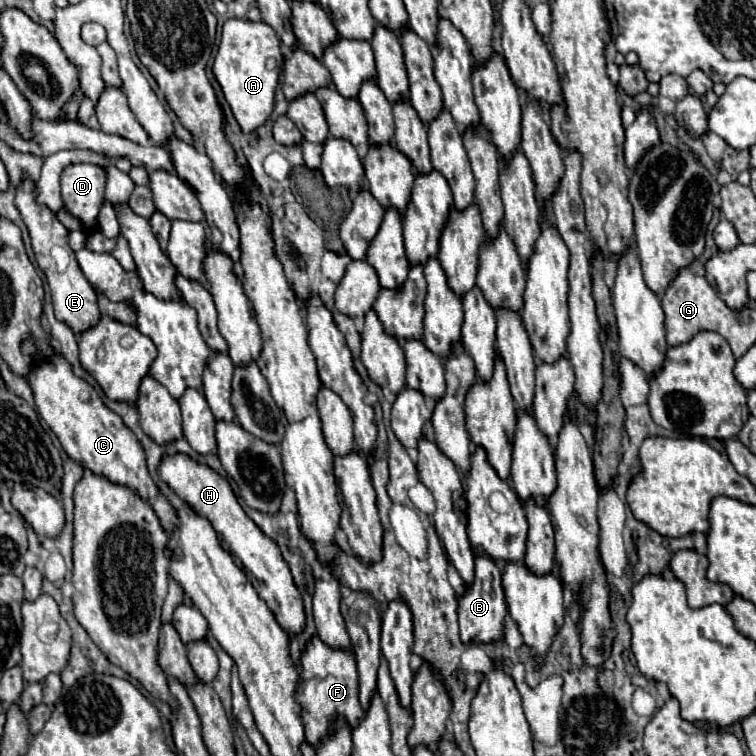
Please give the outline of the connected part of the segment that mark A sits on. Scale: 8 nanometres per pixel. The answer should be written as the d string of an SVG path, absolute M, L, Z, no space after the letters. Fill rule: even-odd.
M226 20L222 30L220 48L214 60L214 76L222 86L226 102L232 108L244 134L250 134L266 122L274 108L274 90L278 86L284 56L280 52L280 40L276 32L264 22L252 20Z

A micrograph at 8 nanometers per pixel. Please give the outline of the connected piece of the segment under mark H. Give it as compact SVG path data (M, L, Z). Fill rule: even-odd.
M186 454L162 458L158 474L198 516L204 516L212 524L218 538L222 540L222 548L232 556L234 564L246 572L260 598L274 612L278 624L288 634L300 634L306 626L306 614L302 606L302 594L298 594L298 588L294 586L290 568L286 566L286 562L282 562L278 546L274 546L274 542L270 542L270 538L266 538L266 534L262 534L262 530L258 530L258 526L246 516L228 480L216 474L212 468L196 464Z

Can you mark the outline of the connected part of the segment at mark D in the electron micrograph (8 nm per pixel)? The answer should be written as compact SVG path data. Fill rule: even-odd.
M70 164L62 170L60 192L64 208L80 220L86 234L98 230L98 212L104 204L106 170L96 164Z

